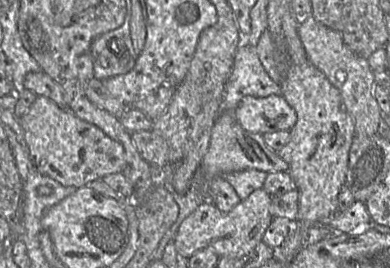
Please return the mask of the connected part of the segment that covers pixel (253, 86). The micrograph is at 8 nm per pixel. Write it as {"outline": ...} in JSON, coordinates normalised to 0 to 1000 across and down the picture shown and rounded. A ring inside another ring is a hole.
{"outline":[[[615,127],[592,272],[574,332],[567,418],[600,414],[626,358],[685,362],[703,351],[721,354],[718,317],[690,287],[664,224],[654,175],[636,164],[636,138],[618,138]]]}

